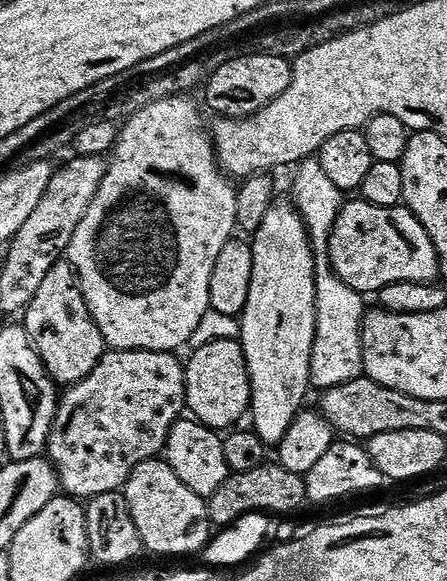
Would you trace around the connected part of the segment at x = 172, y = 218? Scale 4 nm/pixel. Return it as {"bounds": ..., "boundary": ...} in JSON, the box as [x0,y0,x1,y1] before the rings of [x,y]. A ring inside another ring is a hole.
{"bounds":[65,96,237,352],"boundary":[[[176,96],[173,98],[159,98],[156,102],[150,102],[148,106],[142,106],[140,110],[134,111],[130,116],[131,119],[127,123],[122,123],[119,131],[119,141],[115,143],[113,151],[113,158],[116,162],[112,161],[107,168],[107,175],[101,184],[101,188],[97,192],[97,196],[93,200],[93,204],[89,204],[89,212],[85,212],[85,220],[81,220],[81,224],[77,224],[77,232],[73,232],[73,240],[67,245],[65,251],[66,257],[69,259],[71,266],[75,269],[75,276],[79,279],[79,290],[83,293],[85,304],[89,308],[89,312],[93,316],[93,320],[97,324],[97,328],[101,332],[104,343],[111,350],[162,350],[164,352],[178,351],[178,346],[183,346],[195,333],[199,330],[199,325],[203,322],[203,317],[209,314],[211,310],[211,301],[209,300],[209,280],[213,280],[213,264],[217,264],[217,256],[221,256],[221,248],[225,248],[225,244],[232,241],[233,235],[236,233],[237,227],[235,221],[237,220],[237,200],[235,195],[237,193],[236,187],[232,185],[226,174],[219,169],[219,162],[215,158],[215,148],[212,139],[206,133],[203,134],[199,129],[203,126],[203,118],[199,115],[199,106],[194,102],[194,97],[191,96]]]}

